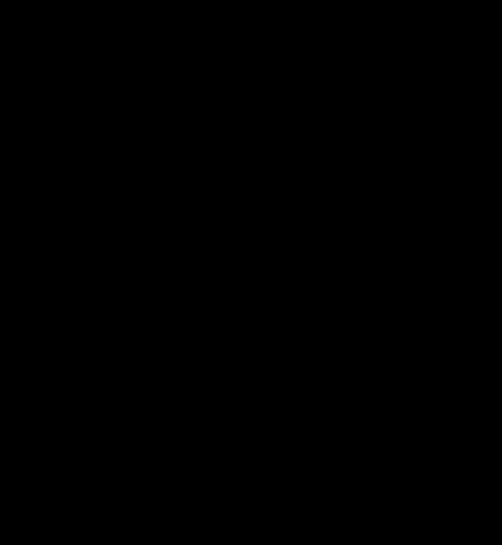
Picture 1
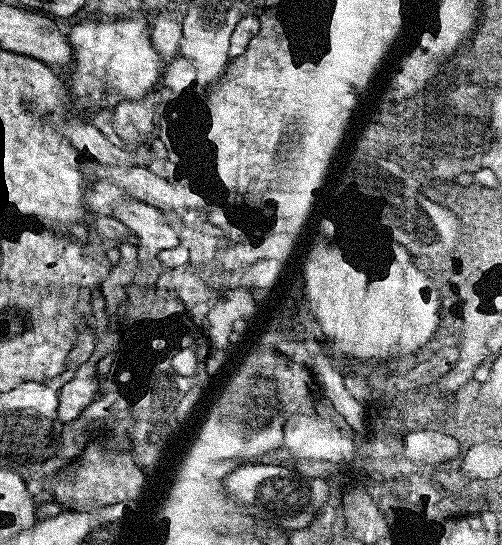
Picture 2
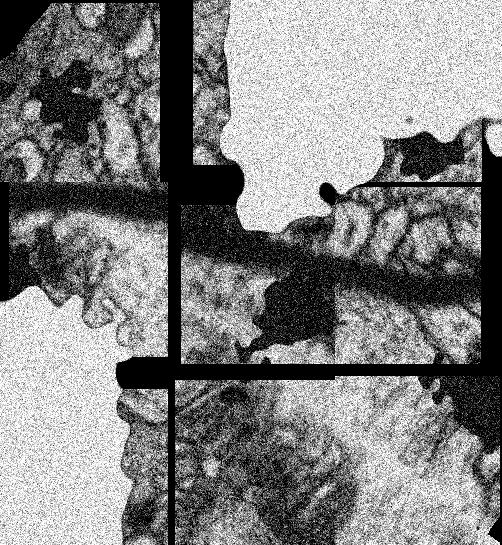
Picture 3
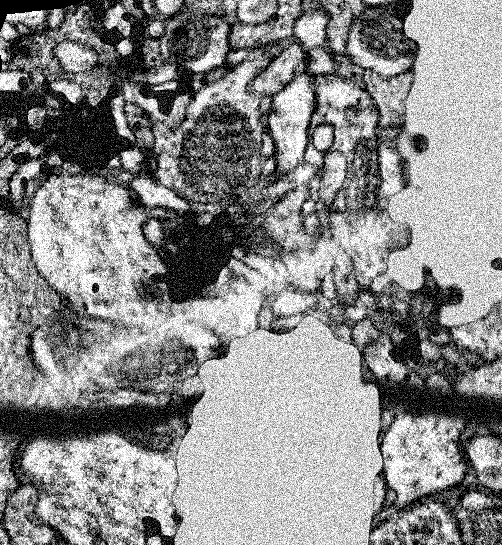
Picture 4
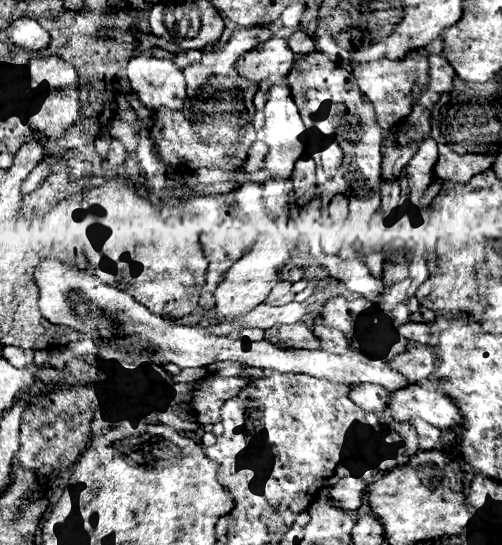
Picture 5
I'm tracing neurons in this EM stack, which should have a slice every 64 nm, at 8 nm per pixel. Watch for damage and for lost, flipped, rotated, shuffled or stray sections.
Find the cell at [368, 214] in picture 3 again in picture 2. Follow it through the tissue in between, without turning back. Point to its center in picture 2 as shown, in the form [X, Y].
[148, 221]

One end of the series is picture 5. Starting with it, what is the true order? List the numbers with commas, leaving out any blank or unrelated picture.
5, 2, 4, 3

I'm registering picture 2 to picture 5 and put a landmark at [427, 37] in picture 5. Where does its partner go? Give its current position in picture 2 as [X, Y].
[55, 520]

